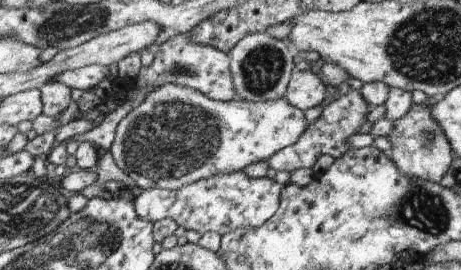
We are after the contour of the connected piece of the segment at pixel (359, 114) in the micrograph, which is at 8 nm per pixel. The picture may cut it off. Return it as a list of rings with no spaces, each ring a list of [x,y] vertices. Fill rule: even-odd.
[[[352,90],[347,95],[335,95],[327,103],[324,103],[321,115],[311,122],[301,137],[293,145],[278,151],[269,159],[269,165],[276,171],[295,171],[299,168],[316,169],[316,161],[321,155],[331,155],[331,157],[341,157],[347,150],[346,137],[357,133],[359,127],[366,122],[366,113],[369,104],[357,90]]]

